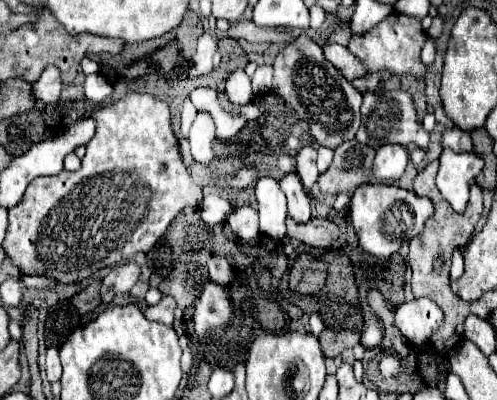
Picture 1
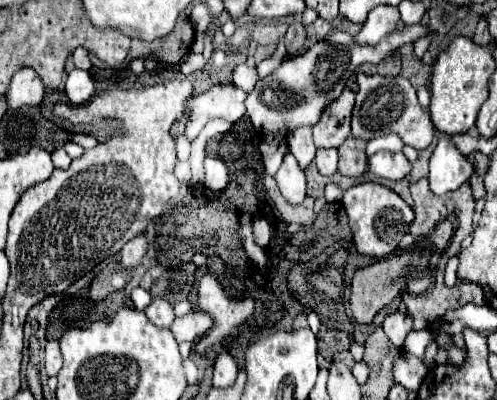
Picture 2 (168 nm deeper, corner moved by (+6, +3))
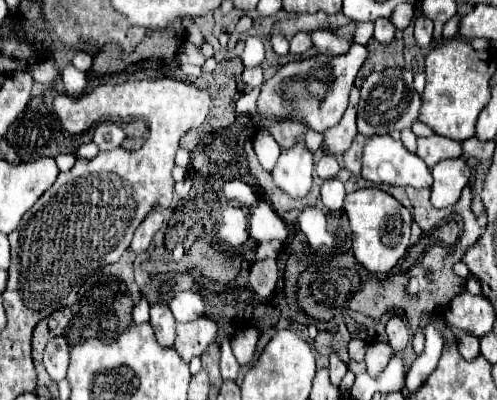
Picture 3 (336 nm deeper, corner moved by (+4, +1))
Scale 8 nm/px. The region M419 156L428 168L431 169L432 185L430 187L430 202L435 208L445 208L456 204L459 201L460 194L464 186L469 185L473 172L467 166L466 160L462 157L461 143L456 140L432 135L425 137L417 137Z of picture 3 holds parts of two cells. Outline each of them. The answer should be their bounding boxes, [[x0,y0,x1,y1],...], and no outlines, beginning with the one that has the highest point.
[[416,135,462,169],[430,157,473,208]]

